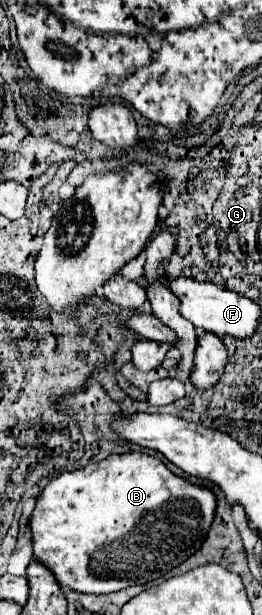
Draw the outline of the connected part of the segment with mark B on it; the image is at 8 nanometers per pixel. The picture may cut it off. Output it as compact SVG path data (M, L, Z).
M137 451L113 455L83 469L61 473L41 491L29 521L33 557L55 575L63 591L115 593L131 585L157 581L191 557L205 539L213 509L215 495L209 489L173 475L157 457Z

